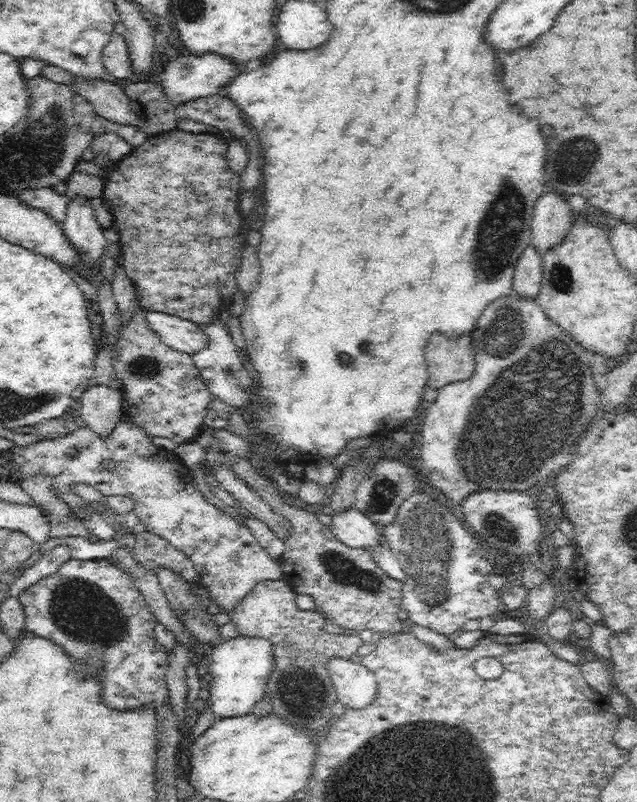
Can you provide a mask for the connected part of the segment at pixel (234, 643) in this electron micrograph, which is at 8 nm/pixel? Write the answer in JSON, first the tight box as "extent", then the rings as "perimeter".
{"extent":[206,638,276,719],"perimeter":[[[237,638],[220,643],[209,652],[210,666],[206,686],[210,696],[208,706],[216,719],[245,716],[251,714],[255,704],[267,692],[267,684],[276,662],[272,655],[272,643],[264,638]]]}

